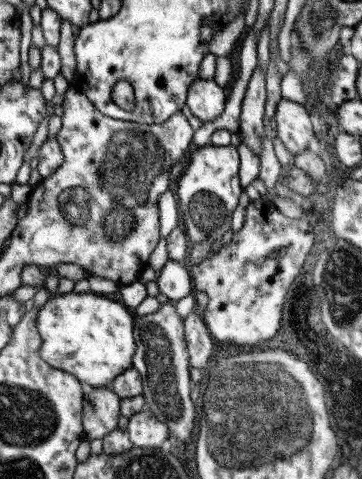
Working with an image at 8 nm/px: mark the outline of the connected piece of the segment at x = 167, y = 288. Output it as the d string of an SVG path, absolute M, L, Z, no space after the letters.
M166 260L159 268L155 283L160 294L176 301L193 291L188 265L175 260Z

